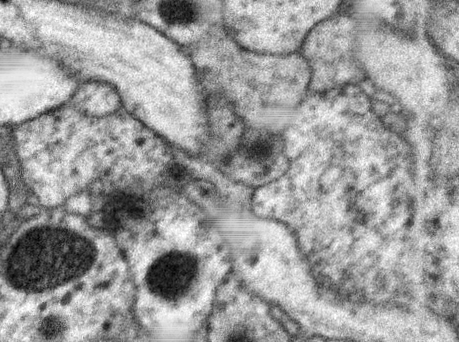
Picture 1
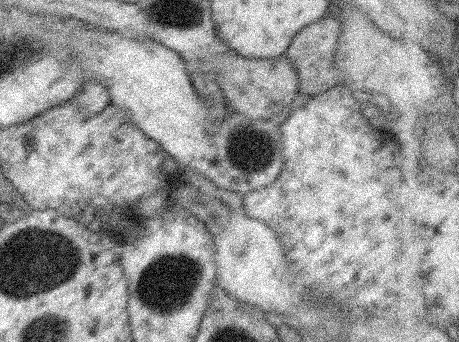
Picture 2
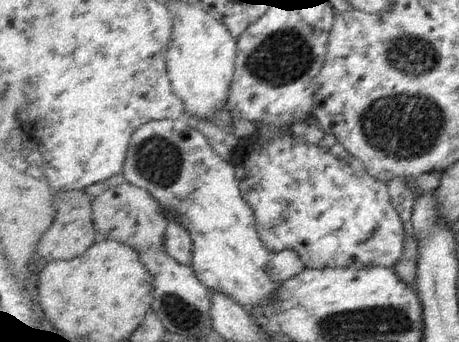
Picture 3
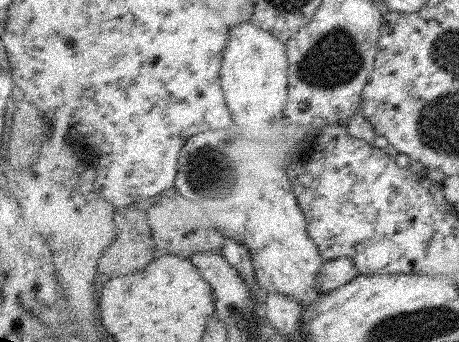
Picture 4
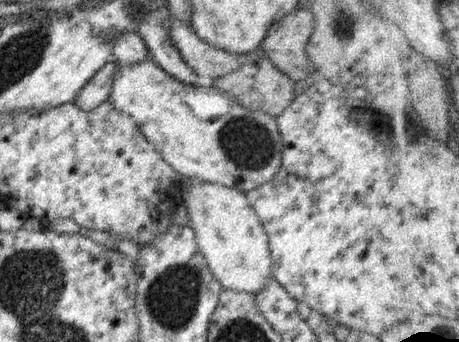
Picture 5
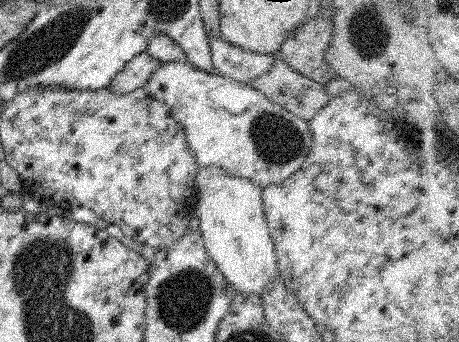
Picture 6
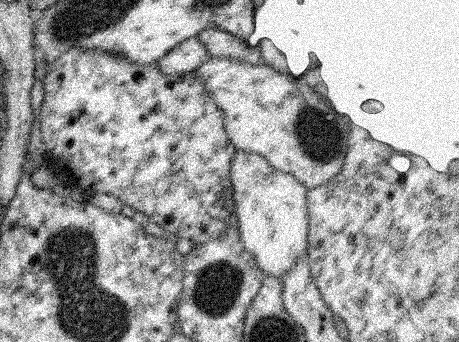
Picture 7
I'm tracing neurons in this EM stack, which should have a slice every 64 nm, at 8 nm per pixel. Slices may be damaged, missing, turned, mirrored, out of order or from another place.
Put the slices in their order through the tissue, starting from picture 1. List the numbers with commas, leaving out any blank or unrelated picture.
1, 2, 3, 4, 5, 6, 7

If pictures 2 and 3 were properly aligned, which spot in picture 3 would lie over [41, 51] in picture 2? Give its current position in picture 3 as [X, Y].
[323, 323]

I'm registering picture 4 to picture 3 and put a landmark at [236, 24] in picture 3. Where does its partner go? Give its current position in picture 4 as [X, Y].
[285, 32]

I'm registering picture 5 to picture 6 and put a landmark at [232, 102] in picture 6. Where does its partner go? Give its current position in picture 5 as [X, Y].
[203, 109]

